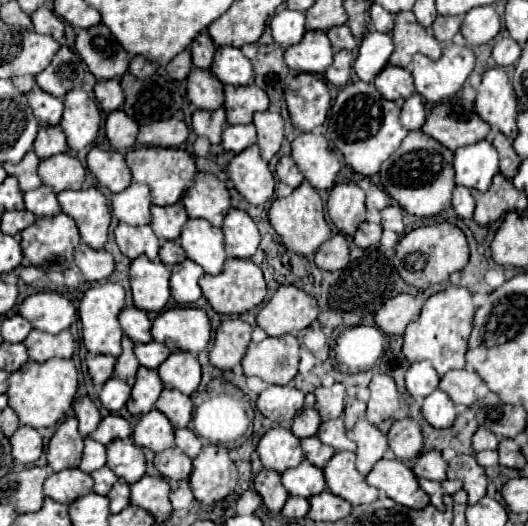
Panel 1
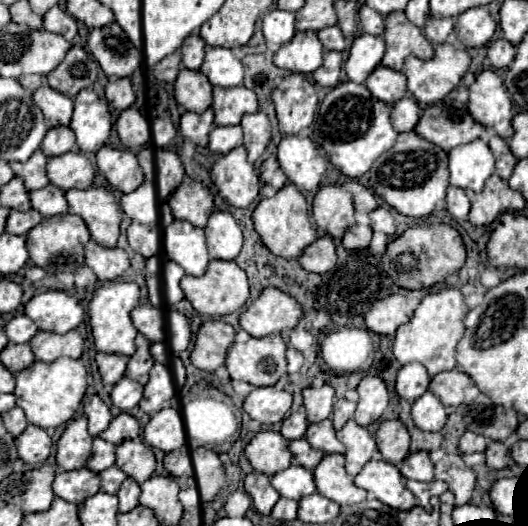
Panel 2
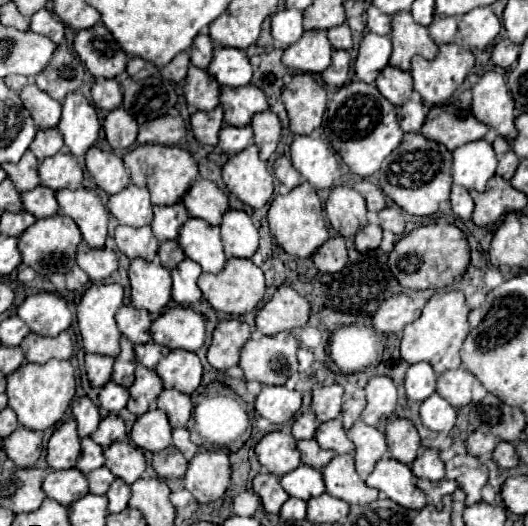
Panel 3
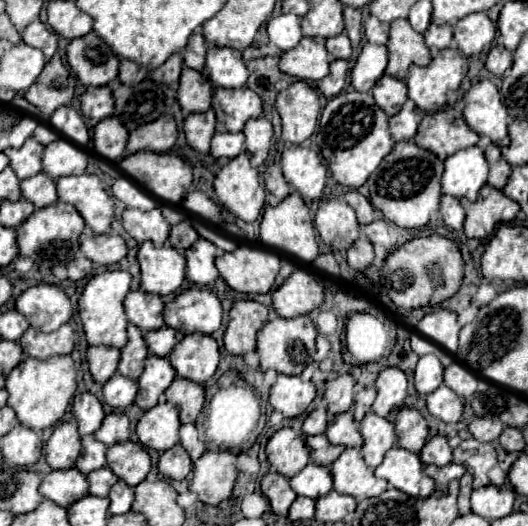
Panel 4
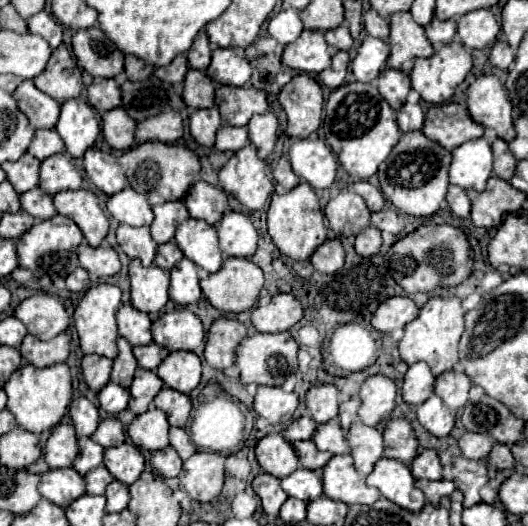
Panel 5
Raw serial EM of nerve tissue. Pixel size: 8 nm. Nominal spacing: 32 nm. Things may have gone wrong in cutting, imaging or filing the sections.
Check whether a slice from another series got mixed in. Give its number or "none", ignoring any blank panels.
none

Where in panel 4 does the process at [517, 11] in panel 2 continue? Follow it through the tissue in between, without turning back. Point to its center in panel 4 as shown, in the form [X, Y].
[516, 18]

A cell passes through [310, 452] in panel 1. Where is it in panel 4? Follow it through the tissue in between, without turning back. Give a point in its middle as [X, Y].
[321, 453]

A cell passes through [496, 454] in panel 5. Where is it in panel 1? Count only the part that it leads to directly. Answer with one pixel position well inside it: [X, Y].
[511, 456]

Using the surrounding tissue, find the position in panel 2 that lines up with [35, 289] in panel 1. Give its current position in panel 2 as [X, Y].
[42, 288]

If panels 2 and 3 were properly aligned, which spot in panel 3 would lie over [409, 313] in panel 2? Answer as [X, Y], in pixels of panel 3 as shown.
[416, 312]

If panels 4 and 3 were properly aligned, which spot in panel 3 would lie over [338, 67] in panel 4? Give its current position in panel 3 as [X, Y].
[340, 58]

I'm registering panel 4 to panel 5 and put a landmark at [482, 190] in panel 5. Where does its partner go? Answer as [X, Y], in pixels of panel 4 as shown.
[474, 200]

